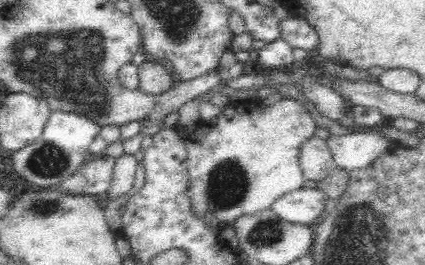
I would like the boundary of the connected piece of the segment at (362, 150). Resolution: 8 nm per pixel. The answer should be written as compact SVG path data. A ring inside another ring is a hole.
M363 127L361 132L330 134L325 139L326 147L332 152L335 167L347 172L367 168L386 151L390 141L376 132L376 129L363 130Z

